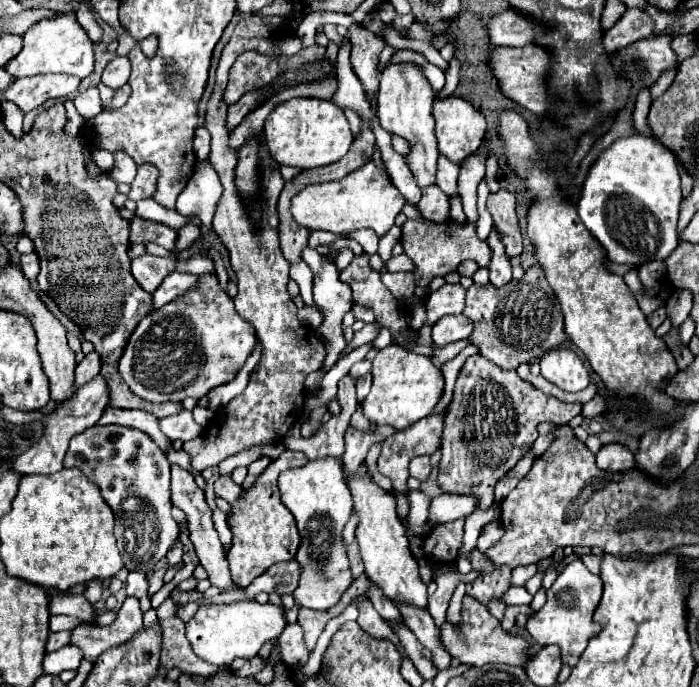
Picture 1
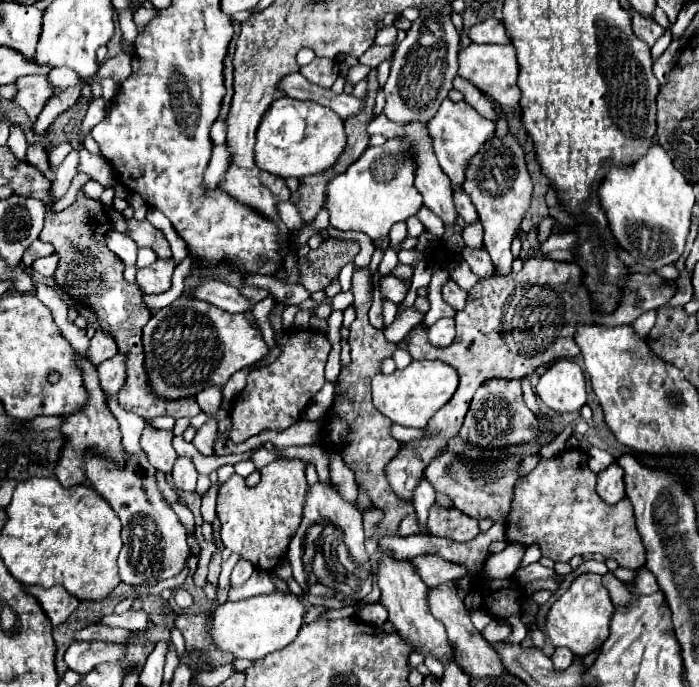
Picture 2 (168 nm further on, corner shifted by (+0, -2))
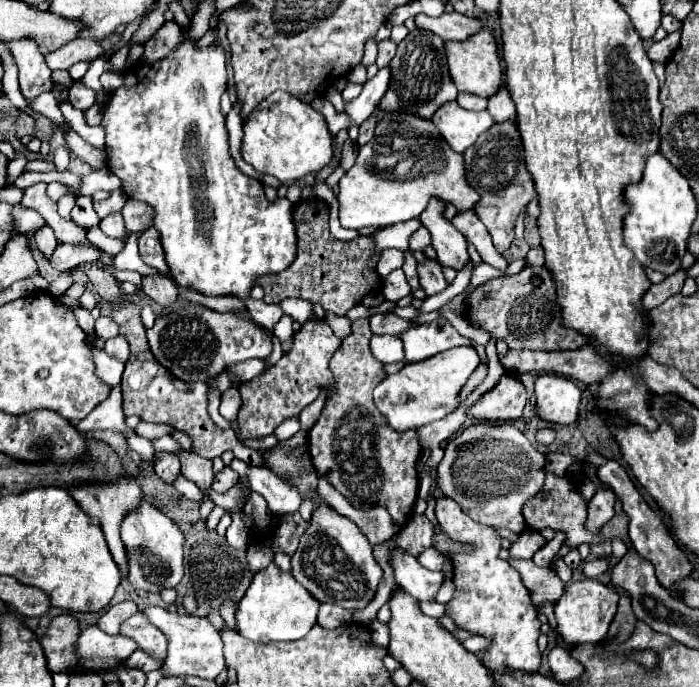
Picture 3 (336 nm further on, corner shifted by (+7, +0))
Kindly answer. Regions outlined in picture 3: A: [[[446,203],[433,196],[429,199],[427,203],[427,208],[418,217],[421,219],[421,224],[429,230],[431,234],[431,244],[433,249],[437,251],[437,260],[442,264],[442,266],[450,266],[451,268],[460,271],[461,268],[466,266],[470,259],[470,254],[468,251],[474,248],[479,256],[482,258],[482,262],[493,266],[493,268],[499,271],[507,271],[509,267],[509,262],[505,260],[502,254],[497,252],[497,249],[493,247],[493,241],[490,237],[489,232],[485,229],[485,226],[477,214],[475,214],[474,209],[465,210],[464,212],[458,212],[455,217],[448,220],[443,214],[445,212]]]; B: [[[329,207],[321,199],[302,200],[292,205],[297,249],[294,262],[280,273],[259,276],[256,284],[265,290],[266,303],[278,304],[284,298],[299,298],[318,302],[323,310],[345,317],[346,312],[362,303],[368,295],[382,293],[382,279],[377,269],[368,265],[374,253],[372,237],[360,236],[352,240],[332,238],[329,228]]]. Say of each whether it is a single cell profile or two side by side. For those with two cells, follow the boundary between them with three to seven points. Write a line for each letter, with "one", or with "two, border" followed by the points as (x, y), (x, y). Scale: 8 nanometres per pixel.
A: two, border (451, 220), (467, 240), (469, 246)
B: one

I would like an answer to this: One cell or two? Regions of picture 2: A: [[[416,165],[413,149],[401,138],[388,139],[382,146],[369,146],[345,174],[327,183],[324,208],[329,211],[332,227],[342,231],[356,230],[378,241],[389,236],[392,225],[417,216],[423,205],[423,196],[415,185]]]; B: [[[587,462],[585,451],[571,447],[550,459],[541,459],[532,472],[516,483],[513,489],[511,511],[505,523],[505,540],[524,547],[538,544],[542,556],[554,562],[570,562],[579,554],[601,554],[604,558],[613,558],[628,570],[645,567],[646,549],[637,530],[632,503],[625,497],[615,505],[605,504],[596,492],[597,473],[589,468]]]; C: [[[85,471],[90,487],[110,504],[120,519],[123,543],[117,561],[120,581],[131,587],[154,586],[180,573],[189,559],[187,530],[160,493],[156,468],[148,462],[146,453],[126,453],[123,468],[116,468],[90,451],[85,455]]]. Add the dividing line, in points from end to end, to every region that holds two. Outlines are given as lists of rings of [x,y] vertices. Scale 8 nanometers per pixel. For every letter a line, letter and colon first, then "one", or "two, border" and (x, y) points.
A: one
B: one
C: one

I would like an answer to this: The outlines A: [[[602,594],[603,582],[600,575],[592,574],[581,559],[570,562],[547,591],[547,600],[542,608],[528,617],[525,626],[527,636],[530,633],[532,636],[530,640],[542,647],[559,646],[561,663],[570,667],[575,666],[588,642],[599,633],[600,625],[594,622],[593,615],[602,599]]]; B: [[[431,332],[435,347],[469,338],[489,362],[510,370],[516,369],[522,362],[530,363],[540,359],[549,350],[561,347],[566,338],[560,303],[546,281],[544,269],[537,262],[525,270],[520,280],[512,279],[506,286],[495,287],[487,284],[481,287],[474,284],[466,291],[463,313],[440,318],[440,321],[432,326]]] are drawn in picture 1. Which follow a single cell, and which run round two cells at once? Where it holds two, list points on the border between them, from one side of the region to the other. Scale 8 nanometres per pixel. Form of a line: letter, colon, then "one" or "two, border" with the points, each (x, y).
A: one
B: two, border (462, 313), (472, 323), (472, 331), (469, 337)

